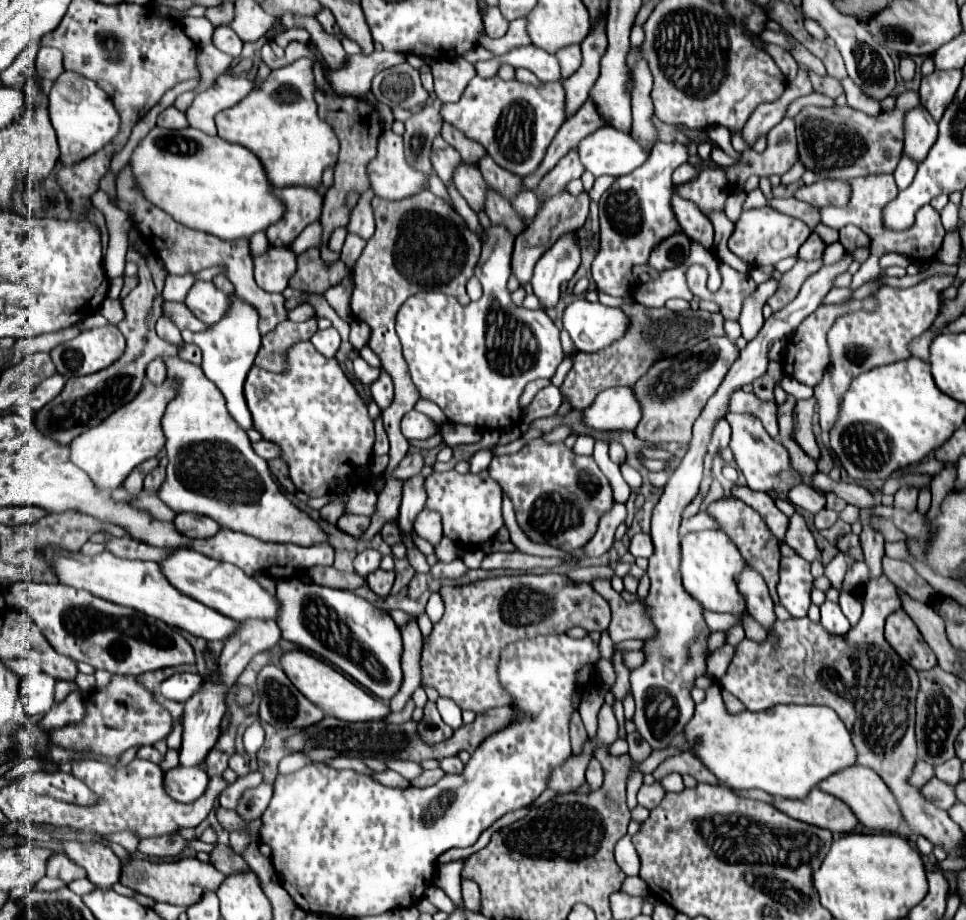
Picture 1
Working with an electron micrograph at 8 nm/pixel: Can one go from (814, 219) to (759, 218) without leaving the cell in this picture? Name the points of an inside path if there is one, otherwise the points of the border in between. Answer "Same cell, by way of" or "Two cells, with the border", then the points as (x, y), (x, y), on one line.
Two cells, with the border (767, 206), (774, 208), (776, 211), (782, 212), (784, 215), (789, 215), (790, 217), (795, 217), (796, 219), (803, 221), (812, 230)

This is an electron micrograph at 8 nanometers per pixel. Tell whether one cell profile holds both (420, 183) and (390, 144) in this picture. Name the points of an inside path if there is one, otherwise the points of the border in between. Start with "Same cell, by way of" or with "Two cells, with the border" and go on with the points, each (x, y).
Same cell, by way of (407, 173)

